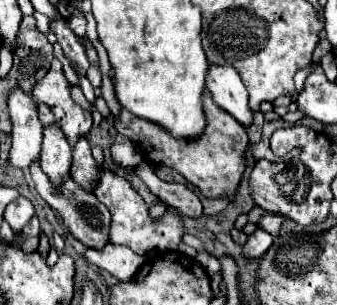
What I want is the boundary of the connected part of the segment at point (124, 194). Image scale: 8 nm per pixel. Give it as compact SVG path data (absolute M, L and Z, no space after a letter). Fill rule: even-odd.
M99 167L99 173L101 173L101 179L99 179L99 185L95 187L95 197L101 203L105 203L113 215L111 233L109 233L111 243L127 245L137 255L147 255L149 251L161 251L161 253L175 251L185 233L179 213L175 209L169 209L169 211L165 211L165 215L159 221L151 221L149 207L145 205L141 195L131 187L131 183L127 179L117 177L115 173L107 171L105 167Z

